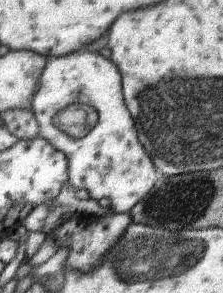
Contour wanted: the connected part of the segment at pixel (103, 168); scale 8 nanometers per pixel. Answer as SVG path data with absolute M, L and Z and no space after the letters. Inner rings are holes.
M72 52L49 57L33 96L32 111L41 138L67 156L68 183L71 187L87 190L93 200L111 200L111 212L130 212L157 182L159 172L139 142L136 122L125 104L119 68L110 58L97 52ZM83 104L95 109L98 120L90 128L90 133L75 140L59 129L56 117L63 108Z

